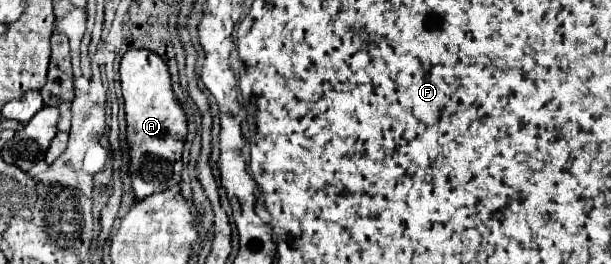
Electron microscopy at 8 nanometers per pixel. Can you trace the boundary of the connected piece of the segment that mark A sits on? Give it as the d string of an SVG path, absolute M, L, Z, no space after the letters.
M129 49L119 67L121 89L127 113L129 179L135 201L165 191L181 181L181 151L187 135L187 119L171 89L171 75L165 61L147 49Z

